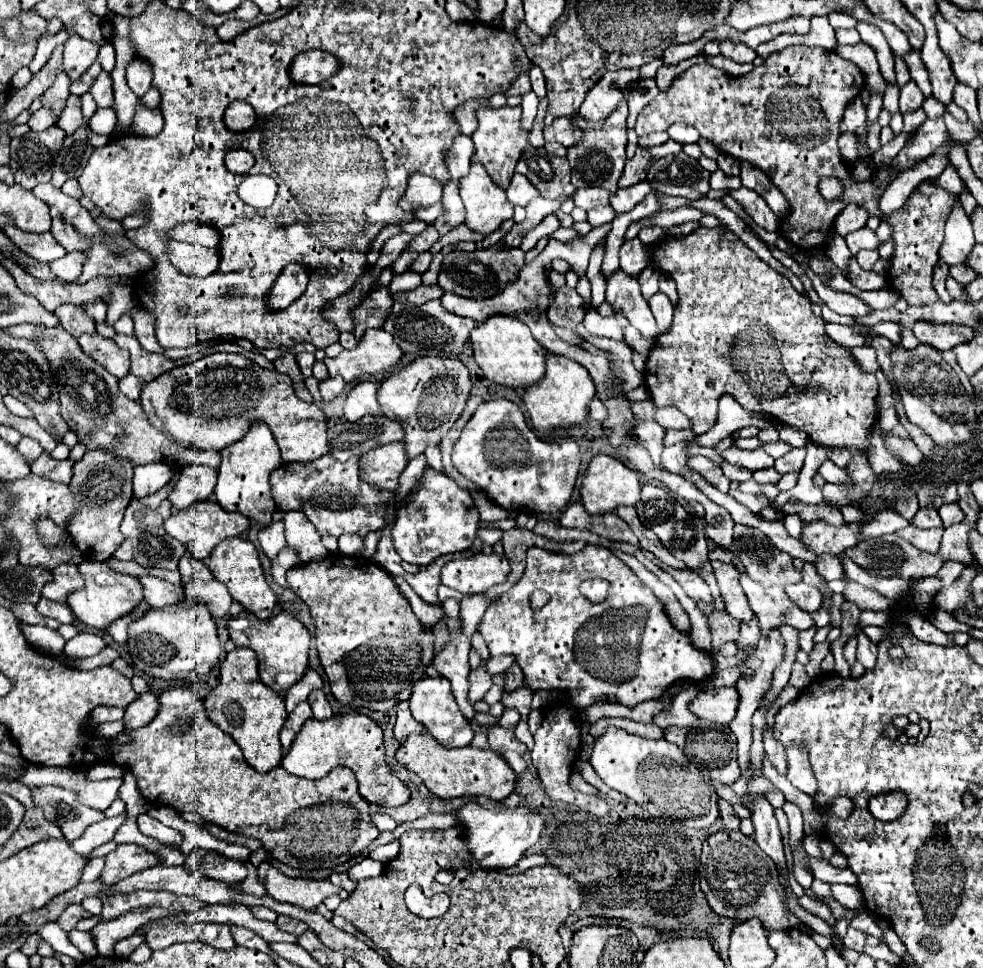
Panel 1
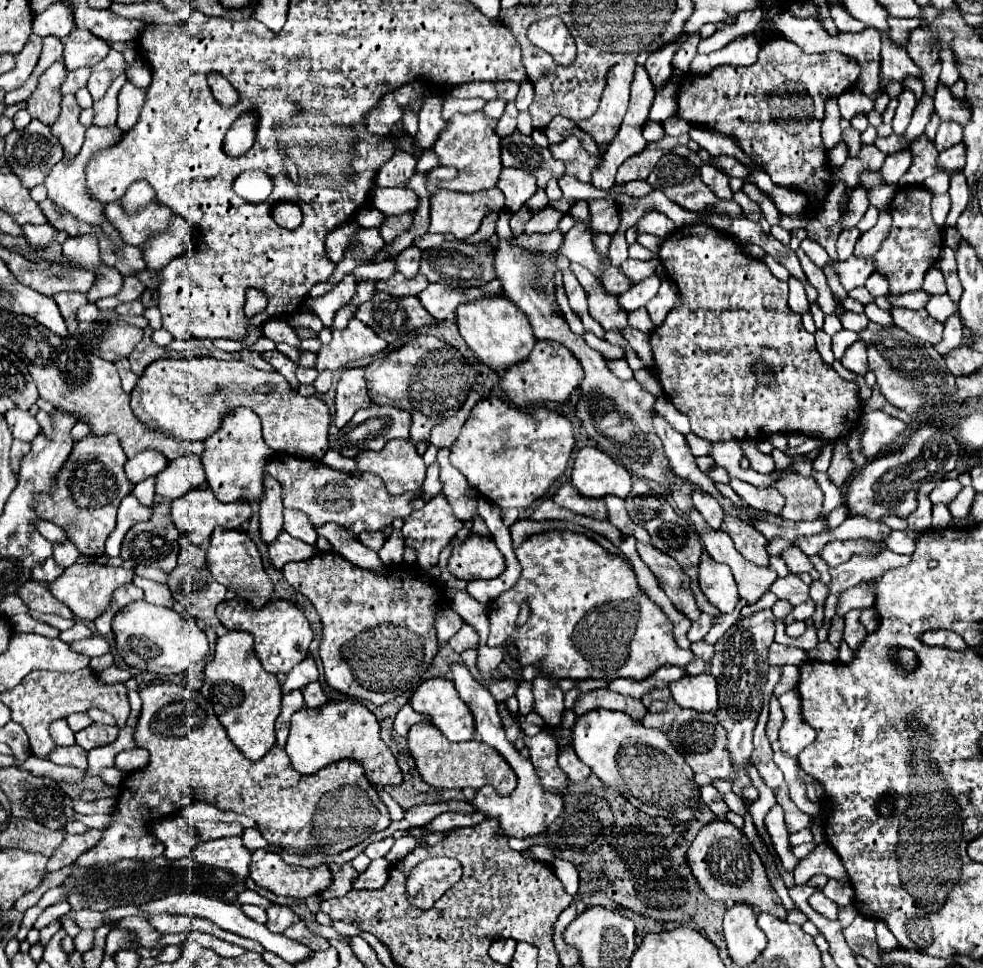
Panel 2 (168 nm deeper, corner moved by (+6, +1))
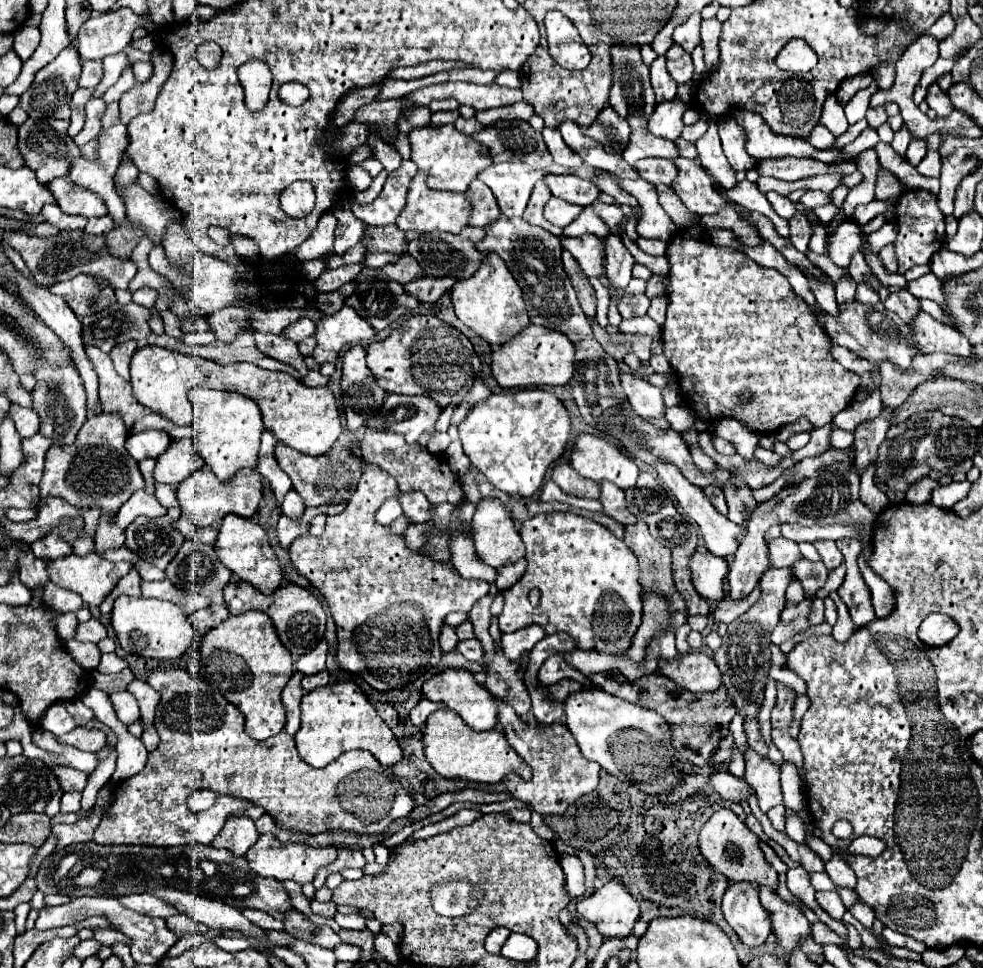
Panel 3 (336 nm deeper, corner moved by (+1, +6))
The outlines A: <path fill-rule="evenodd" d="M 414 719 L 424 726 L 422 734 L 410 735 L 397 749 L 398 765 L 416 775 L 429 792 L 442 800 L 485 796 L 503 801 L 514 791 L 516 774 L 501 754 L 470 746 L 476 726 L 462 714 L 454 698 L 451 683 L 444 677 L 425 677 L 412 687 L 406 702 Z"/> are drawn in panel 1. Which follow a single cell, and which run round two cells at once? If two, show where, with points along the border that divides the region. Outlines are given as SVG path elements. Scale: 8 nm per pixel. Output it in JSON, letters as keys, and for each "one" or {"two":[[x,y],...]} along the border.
{"A":{"two":[[425,731],[445,747],[454,748],[469,745]]}}

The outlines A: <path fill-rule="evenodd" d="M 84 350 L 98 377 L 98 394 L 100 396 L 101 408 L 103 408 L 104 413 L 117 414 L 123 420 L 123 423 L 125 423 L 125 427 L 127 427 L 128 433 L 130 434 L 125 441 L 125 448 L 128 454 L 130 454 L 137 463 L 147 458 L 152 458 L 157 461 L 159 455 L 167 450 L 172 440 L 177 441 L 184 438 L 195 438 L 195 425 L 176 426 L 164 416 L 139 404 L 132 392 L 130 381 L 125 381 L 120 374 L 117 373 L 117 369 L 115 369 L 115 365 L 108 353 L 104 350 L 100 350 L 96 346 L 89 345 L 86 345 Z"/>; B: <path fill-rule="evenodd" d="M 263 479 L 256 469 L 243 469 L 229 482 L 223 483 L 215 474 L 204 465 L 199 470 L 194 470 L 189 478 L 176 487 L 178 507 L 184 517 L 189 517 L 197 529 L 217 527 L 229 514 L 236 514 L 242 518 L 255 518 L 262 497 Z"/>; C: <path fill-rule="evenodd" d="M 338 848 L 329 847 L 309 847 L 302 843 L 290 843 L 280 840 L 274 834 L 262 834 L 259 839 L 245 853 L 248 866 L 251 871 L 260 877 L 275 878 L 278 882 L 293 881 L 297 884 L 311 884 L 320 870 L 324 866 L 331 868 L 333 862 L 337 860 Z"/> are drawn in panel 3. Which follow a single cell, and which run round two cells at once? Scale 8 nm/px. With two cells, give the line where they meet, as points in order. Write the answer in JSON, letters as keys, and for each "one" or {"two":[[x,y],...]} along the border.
{"A":{"two":[[130,435],[144,429],[160,429],[171,440]]},"B":"one","C":"one"}

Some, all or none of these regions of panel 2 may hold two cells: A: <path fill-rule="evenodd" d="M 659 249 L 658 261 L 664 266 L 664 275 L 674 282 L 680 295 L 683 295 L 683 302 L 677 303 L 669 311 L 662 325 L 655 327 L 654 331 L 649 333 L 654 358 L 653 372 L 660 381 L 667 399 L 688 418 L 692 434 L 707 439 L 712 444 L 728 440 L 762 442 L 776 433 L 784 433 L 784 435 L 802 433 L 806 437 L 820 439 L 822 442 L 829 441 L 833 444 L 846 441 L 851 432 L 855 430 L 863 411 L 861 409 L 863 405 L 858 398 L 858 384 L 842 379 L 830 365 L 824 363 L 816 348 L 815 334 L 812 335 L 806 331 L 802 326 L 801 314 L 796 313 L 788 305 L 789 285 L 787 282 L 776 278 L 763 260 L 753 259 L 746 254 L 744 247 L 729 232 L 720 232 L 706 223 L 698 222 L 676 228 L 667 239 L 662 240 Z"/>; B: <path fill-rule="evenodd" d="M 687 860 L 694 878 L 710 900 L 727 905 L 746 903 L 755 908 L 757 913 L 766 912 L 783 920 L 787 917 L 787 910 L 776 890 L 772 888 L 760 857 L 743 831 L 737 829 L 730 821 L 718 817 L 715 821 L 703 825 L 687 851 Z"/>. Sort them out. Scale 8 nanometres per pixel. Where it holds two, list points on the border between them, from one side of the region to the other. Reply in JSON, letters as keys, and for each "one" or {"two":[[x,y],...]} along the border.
{"A":"one","B":"one"}

